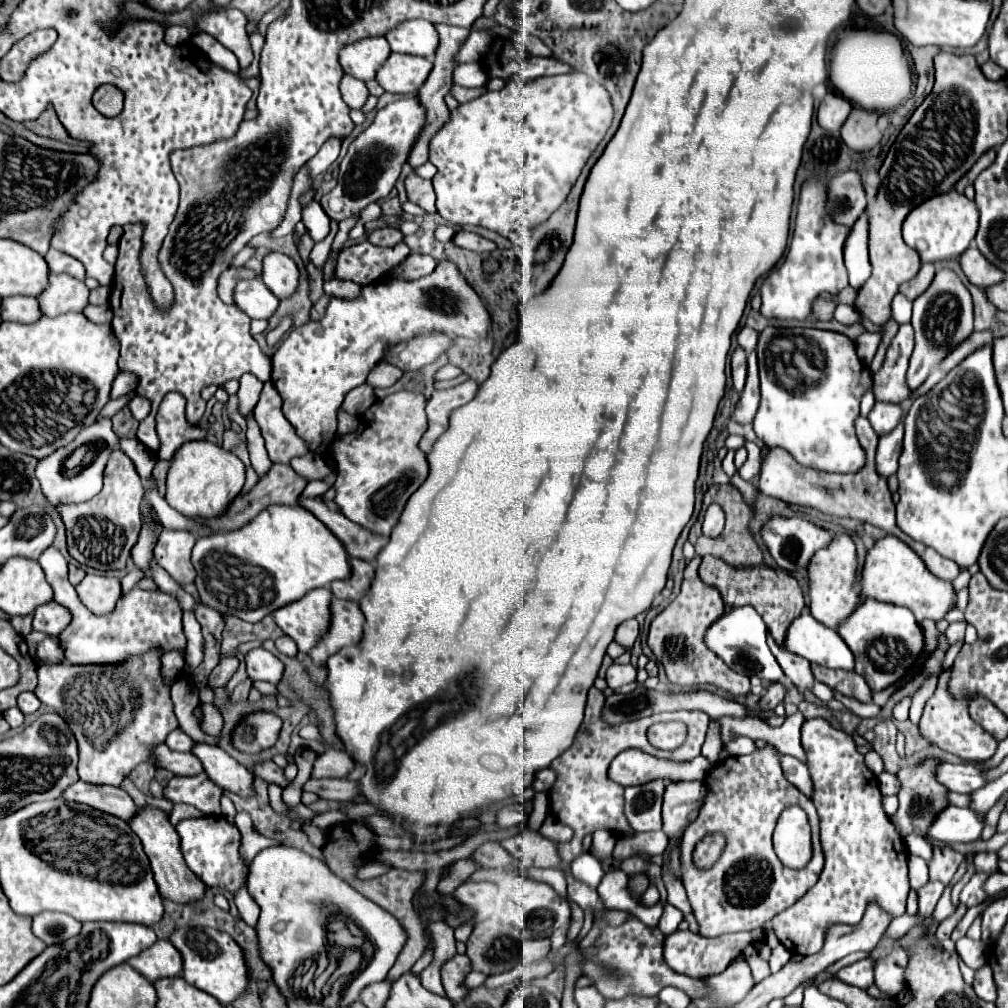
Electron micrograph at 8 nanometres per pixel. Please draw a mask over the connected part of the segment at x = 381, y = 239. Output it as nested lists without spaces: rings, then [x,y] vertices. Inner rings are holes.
[[[384,227],[384,229],[376,229],[368,237],[368,241],[372,245],[380,245],[380,247],[394,247],[394,245],[404,241],[404,235],[398,229],[394,229],[394,227]]]

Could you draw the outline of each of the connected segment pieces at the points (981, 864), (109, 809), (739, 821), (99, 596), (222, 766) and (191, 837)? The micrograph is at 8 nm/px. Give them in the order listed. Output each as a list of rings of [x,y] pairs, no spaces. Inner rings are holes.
[[[976,853],[974,855],[974,867],[980,873],[996,873],[998,871],[998,857],[996,853]]]
[[[78,781],[70,789],[66,789],[64,799],[90,805],[94,809],[120,817],[122,821],[130,821],[138,813],[138,805],[132,801],[132,797],[124,789],[112,785],[92,785]]]
[[[772,745],[744,757],[718,761],[706,781],[710,781],[710,797],[700,809],[698,819],[684,831],[682,837],[682,883],[702,937],[752,931],[794,905],[818,881],[824,867],[824,853],[820,845],[816,807],[784,777],[778,751]],[[786,805],[800,805],[810,823],[814,855],[804,869],[790,869],[782,865],[772,849],[774,823]],[[710,833],[724,835],[726,845],[716,865],[710,869],[698,869],[692,859],[694,847]]]
[[[86,575],[76,587],[80,601],[94,615],[108,615],[116,609],[116,601],[122,595],[120,579],[106,575]]]
[[[198,743],[192,751],[204,765],[206,775],[224,791],[232,791],[240,797],[254,797],[254,775],[232,759],[226,751],[214,745]]]
[[[204,815],[198,819],[184,819],[176,825],[176,831],[180,835],[182,853],[186,859],[186,865],[208,885],[208,887],[220,887],[230,893],[236,893],[240,887],[246,885],[248,865],[240,853],[242,847],[242,833],[236,825],[228,823],[224,817],[216,815]]]

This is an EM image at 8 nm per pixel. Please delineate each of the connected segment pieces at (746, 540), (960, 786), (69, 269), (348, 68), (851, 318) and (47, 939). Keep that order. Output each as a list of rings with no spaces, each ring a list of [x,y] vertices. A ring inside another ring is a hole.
[[[726,483],[726,485],[710,485],[708,491],[704,493],[704,503],[702,503],[702,511],[700,511],[700,517],[698,521],[692,525],[690,529],[690,537],[688,541],[696,547],[696,555],[698,557],[704,557],[704,555],[714,555],[722,561],[726,561],[728,565],[732,567],[756,567],[756,565],[762,565],[762,549],[756,545],[752,533],[750,533],[750,521],[754,519],[754,511],[750,505],[746,505],[746,501],[742,499],[740,491]],[[710,503],[718,503],[720,507],[724,507],[724,513],[726,513],[726,527],[722,531],[720,537],[716,539],[708,539],[704,533],[702,533],[702,517],[704,517],[704,509],[710,505]]]
[[[962,761],[962,763],[944,763],[942,769],[938,771],[938,781],[942,781],[950,791],[956,793],[974,793],[982,789],[988,781],[984,775],[988,769],[982,769],[974,761]]]
[[[50,249],[44,257],[46,257],[52,273],[68,273],[76,279],[82,279],[82,281],[86,279],[86,269],[82,267],[82,261],[78,261],[76,257],[70,257],[56,249]]]
[[[368,37],[366,41],[358,41],[354,45],[346,45],[340,53],[340,65],[344,73],[370,81],[376,77],[376,71],[390,57],[392,49],[386,37]]]
[[[838,305],[836,313],[834,313],[834,319],[842,325],[854,325],[854,323],[860,323],[860,315],[854,307],[850,305]]]
[[[38,913],[32,923],[32,931],[38,939],[42,939],[46,945],[50,943],[62,943],[64,939],[70,939],[80,933],[82,923],[74,921],[66,913]]]

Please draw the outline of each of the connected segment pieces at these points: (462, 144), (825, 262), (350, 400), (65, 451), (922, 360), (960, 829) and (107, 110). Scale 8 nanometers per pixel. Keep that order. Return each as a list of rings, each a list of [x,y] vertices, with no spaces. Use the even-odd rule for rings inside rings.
[[[578,71],[538,77],[534,81],[516,75],[506,81],[504,89],[488,91],[460,105],[450,113],[448,125],[430,143],[430,163],[438,169],[432,183],[440,217],[452,225],[486,227],[504,237],[514,233],[514,227],[534,229],[562,205],[588,157],[604,139],[610,123],[610,95],[598,81]]]
[[[808,179],[802,185],[790,251],[786,253],[784,263],[778,267],[778,271],[770,273],[760,287],[760,313],[768,319],[806,319],[810,315],[812,301],[820,293],[838,295],[848,285],[846,267],[842,261],[842,247],[850,229],[834,225],[830,217],[822,213],[822,201],[826,201],[826,189],[822,189],[822,185],[824,183],[820,179]]]
[[[364,383],[364,385],[352,389],[346,395],[346,399],[342,403],[342,409],[348,411],[348,413],[362,413],[362,411],[370,409],[370,405],[374,405],[374,403],[376,403],[374,391],[372,391],[372,387],[368,383]]]
[[[98,419],[94,425],[82,429],[78,437],[62,449],[56,449],[52,455],[44,457],[36,465],[36,479],[42,485],[42,491],[46,499],[52,505],[58,503],[80,503],[90,497],[94,497],[102,489],[102,473],[106,467],[106,461],[114,449],[118,449],[120,437],[112,431],[110,419]]]
[[[938,269],[932,285],[918,299],[914,299],[912,327],[916,331],[916,347],[906,373],[906,383],[912,391],[926,381],[930,369],[938,365],[938,361],[942,361],[942,357],[946,357],[946,353],[958,345],[958,341],[964,341],[972,333],[972,309],[970,291],[952,269]]]
[[[950,807],[946,809],[946,813],[942,813],[942,817],[938,817],[938,821],[934,821],[934,825],[928,829],[928,835],[944,843],[970,843],[980,839],[984,827],[984,815],[978,815],[972,809]]]
[[[100,85],[94,93],[94,107],[102,115],[118,115],[118,105],[124,103],[124,93],[116,85]]]

